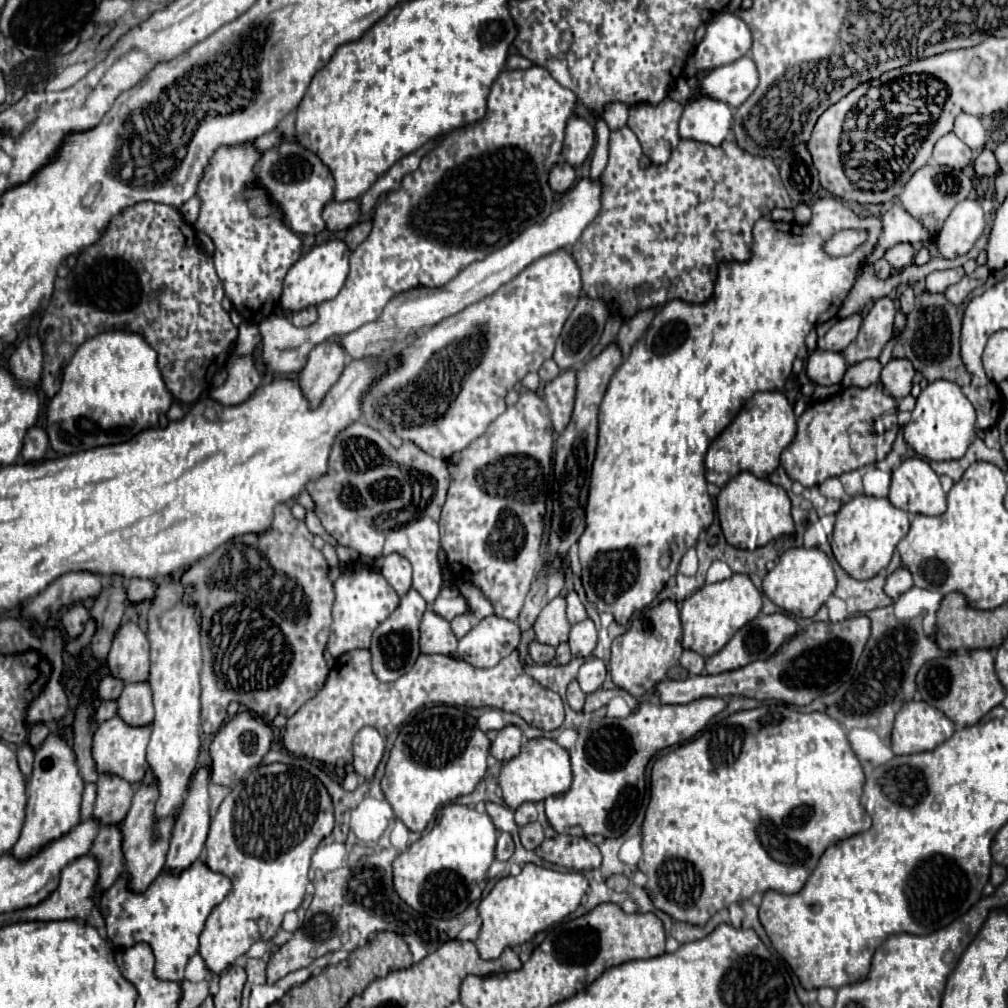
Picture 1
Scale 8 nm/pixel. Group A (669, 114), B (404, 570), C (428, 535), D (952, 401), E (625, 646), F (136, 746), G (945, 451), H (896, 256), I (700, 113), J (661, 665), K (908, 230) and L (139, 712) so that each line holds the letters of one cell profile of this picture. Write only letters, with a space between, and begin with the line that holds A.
A
B
C
D G
E J
F
H
I
K
L

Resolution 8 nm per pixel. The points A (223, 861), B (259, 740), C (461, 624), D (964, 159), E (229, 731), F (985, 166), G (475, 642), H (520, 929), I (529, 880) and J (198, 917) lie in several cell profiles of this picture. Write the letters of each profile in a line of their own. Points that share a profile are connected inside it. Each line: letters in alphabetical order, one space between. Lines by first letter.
A
B E
C
D
F
G
H I
J

